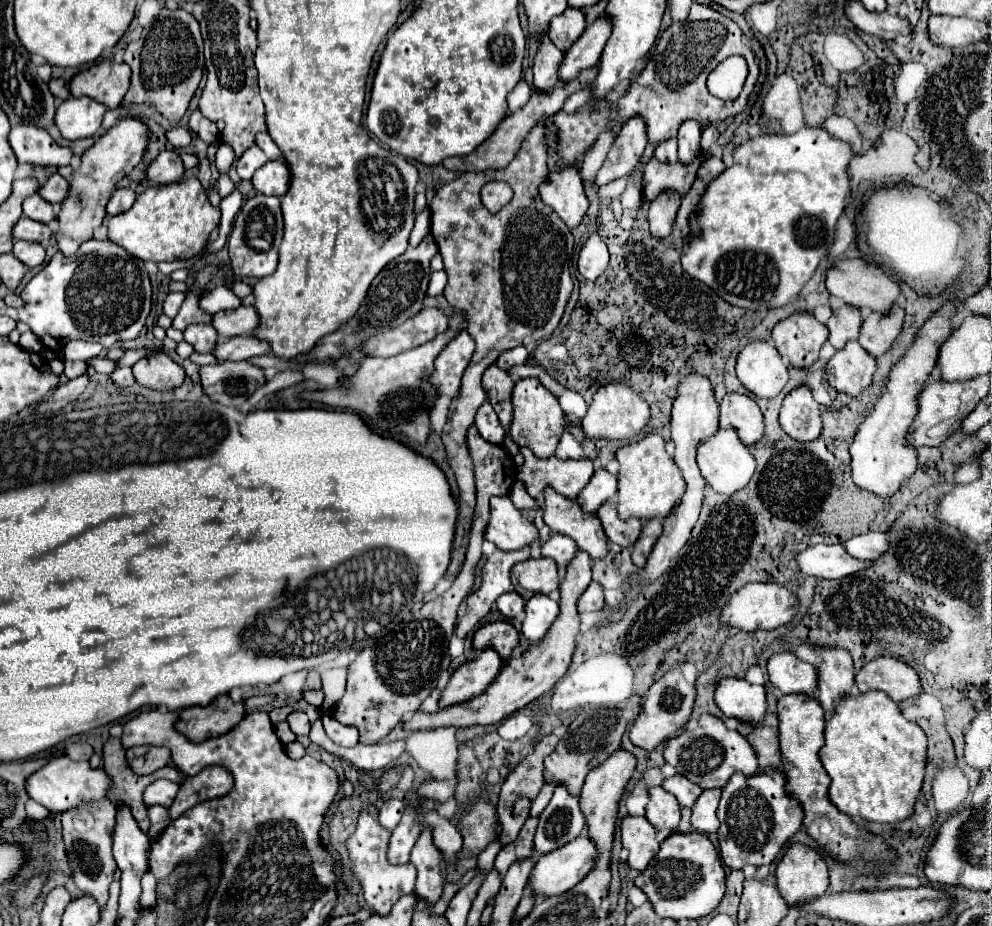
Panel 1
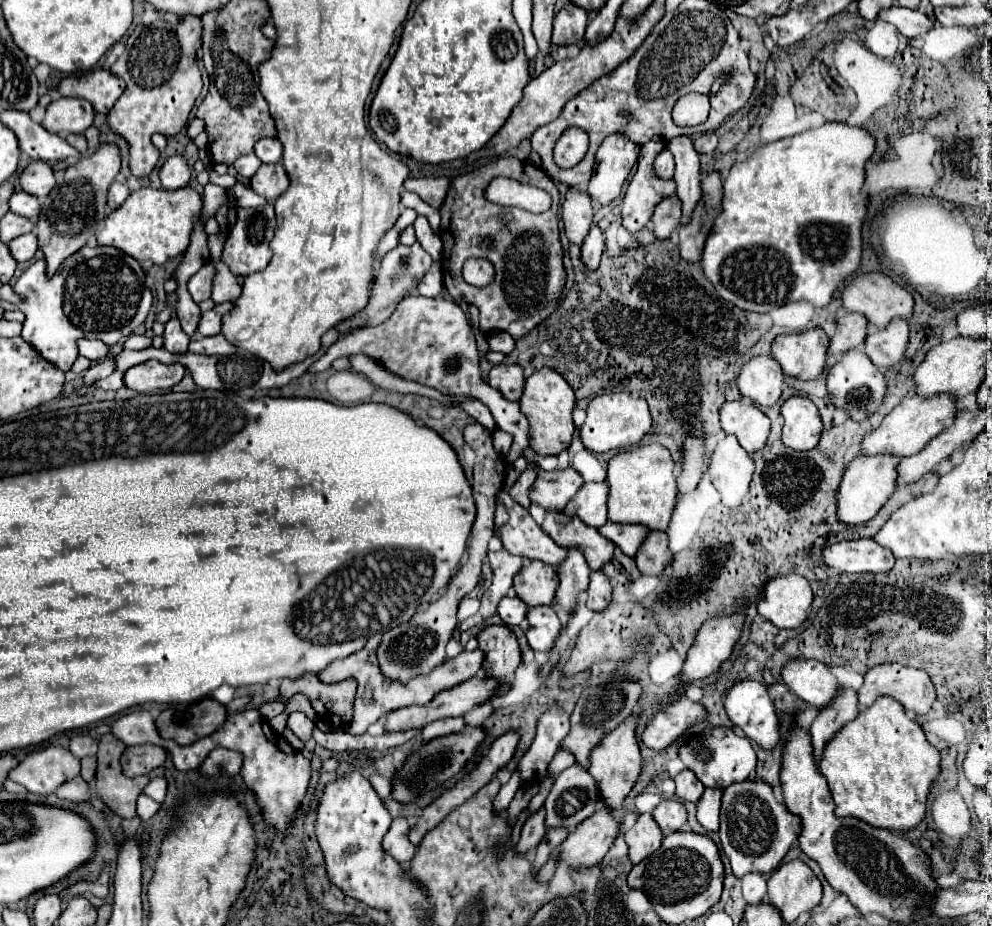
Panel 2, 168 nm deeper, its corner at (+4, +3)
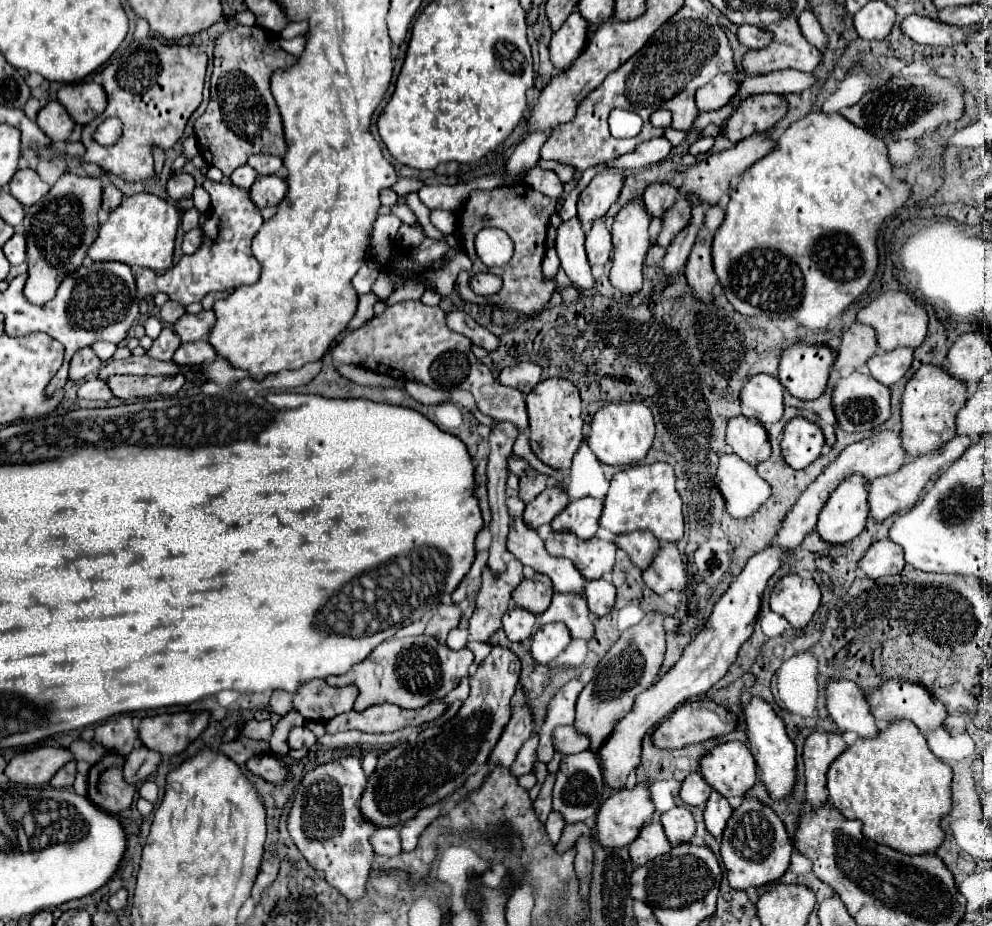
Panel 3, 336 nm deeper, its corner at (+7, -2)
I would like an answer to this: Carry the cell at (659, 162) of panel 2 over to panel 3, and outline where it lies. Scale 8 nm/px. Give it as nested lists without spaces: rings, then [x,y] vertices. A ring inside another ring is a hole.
[[[662,182],[662,184],[650,184],[644,192],[644,208],[646,212],[654,218],[662,222],[662,216],[666,210],[670,210],[670,206],[674,204],[678,196],[678,190],[674,184],[670,182]]]

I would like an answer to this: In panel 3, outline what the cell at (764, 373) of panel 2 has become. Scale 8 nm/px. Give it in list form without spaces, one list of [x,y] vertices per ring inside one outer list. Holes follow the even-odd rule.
[[[768,374],[752,376],[740,394],[742,414],[760,420],[762,424],[772,424],[782,418],[784,412],[784,400],[782,400],[784,388],[778,378],[772,378]]]

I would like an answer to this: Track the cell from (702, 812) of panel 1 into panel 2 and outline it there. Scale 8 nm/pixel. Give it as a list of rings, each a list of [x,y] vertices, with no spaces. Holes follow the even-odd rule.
[[[705,789],[701,799],[697,801],[697,821],[707,831],[719,829],[719,805],[721,805],[721,789]]]

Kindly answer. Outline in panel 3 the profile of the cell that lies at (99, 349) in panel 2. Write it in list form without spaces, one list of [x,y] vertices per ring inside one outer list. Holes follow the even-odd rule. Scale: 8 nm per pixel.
[[[104,341],[93,343],[90,345],[90,348],[94,350],[94,353],[102,360],[103,363],[109,362],[117,350],[116,345]]]

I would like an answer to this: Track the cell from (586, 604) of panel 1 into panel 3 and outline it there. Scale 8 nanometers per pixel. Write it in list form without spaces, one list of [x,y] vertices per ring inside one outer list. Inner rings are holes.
[[[604,578],[586,582],[584,596],[588,600],[590,612],[594,612],[596,616],[606,616],[614,608],[614,602],[616,602],[614,586],[610,582],[606,582]]]

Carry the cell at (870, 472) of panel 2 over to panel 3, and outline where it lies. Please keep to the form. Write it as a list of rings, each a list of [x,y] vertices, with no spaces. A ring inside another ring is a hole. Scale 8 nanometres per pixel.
[[[850,476],[832,492],[816,524],[816,532],[824,542],[844,544],[864,530],[868,518],[868,494],[864,486],[864,478]]]

